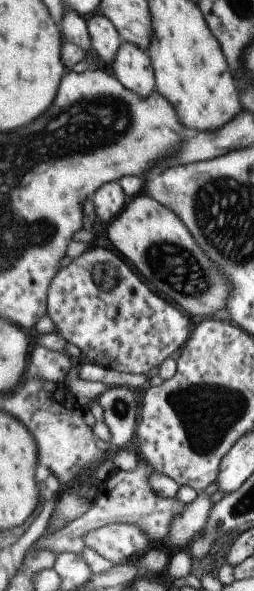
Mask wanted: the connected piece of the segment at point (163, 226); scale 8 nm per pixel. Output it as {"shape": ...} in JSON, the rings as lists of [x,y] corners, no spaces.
{"shape":[[[137,194],[127,199],[126,206],[104,229],[117,254],[128,260],[153,290],[171,298],[189,318],[198,321],[212,318],[214,310],[224,308],[228,283],[199,250],[179,218],[166,207]]]}

